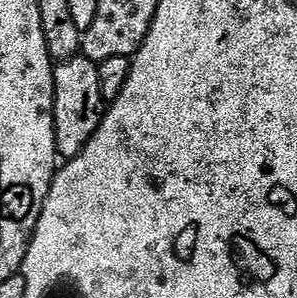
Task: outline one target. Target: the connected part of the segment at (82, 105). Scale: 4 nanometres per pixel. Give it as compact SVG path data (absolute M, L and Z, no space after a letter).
M82 55L58 62L55 71L55 151L60 158L70 159L93 139L105 116L105 102L101 95L99 65Z

